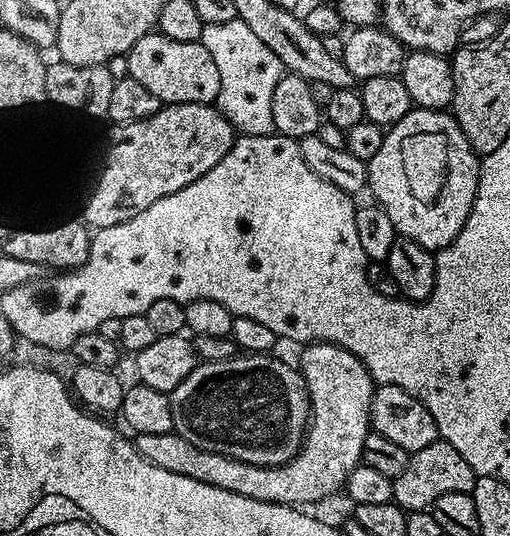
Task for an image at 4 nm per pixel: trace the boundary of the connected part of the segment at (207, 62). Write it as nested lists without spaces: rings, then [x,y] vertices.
[[[160,32],[144,34],[128,52],[129,77],[139,80],[162,104],[213,104],[219,96],[219,68],[201,42],[171,40]]]

